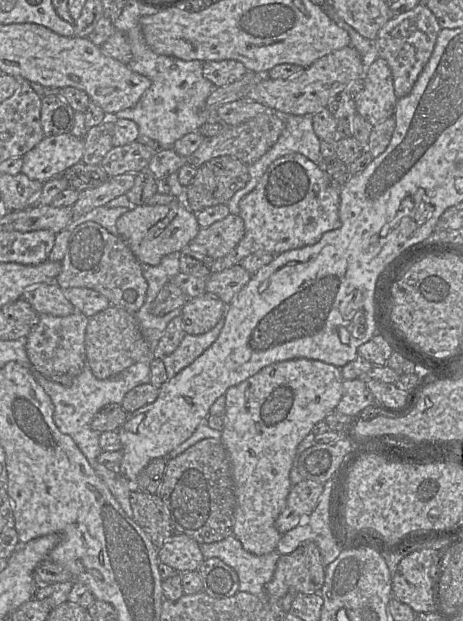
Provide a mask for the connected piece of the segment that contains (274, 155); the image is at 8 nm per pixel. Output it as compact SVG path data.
M312 115L283 117L285 128L279 139L260 159L248 165L249 181L228 201L230 214L240 214L240 200L256 187L268 167L278 158L299 153L315 164L321 165L323 160L320 152L321 140L314 133Z

